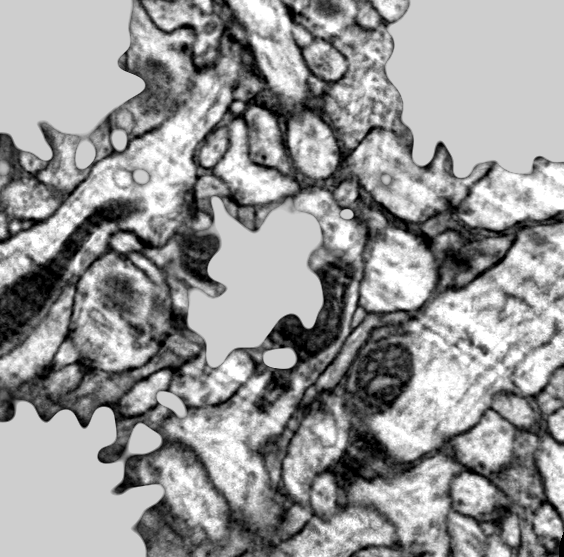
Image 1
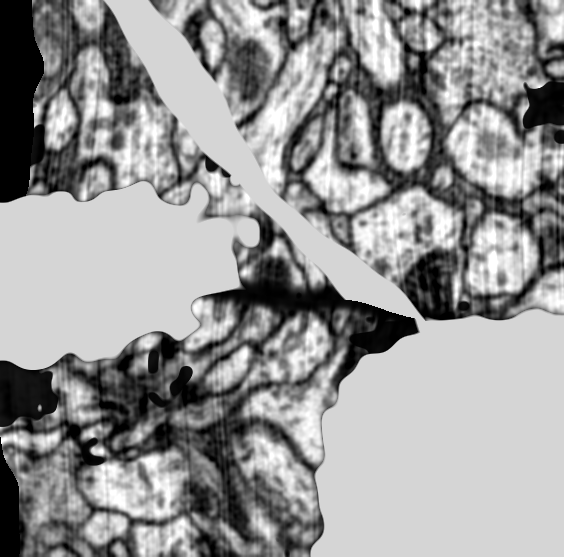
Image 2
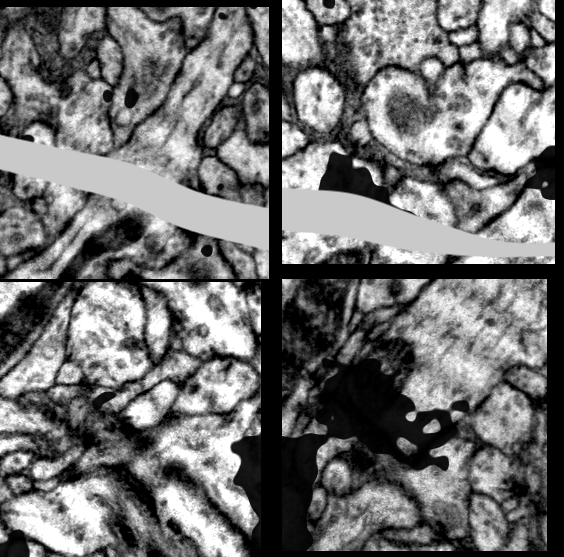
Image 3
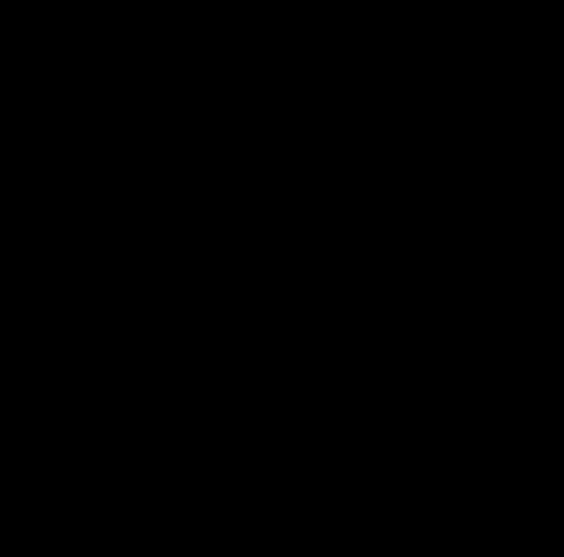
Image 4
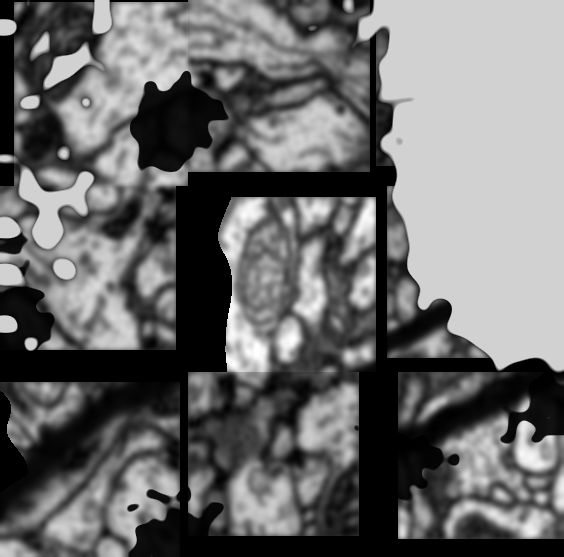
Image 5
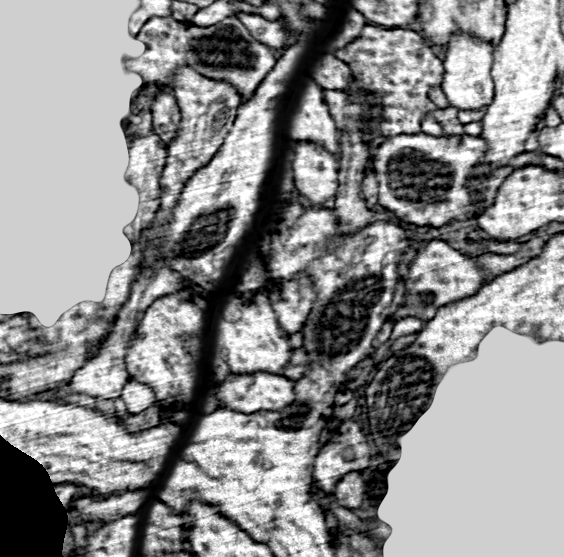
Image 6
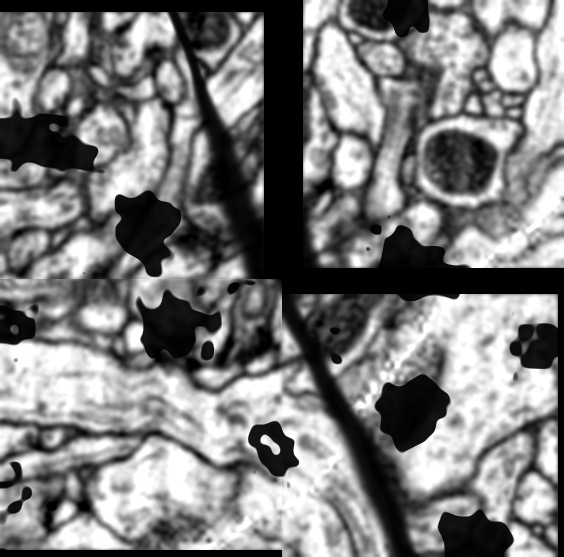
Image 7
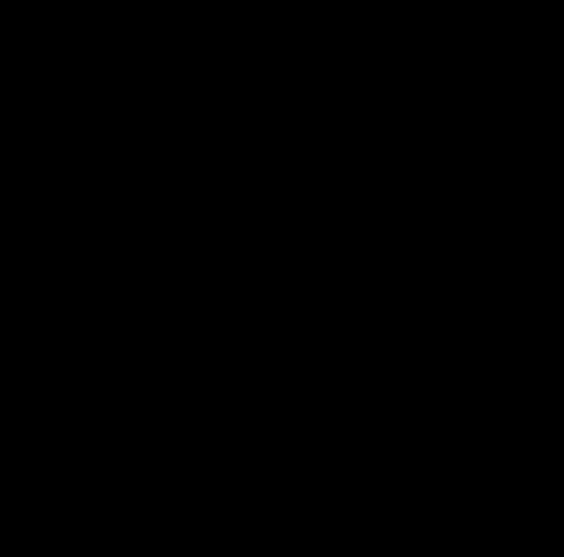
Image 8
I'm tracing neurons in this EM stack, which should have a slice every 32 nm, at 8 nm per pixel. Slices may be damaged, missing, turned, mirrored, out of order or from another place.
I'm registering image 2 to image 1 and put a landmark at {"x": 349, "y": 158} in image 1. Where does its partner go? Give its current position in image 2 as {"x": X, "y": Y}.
{"x": 444, "y": 140}

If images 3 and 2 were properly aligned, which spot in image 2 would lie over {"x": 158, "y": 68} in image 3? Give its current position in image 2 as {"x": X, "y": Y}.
{"x": 260, "y": 59}

